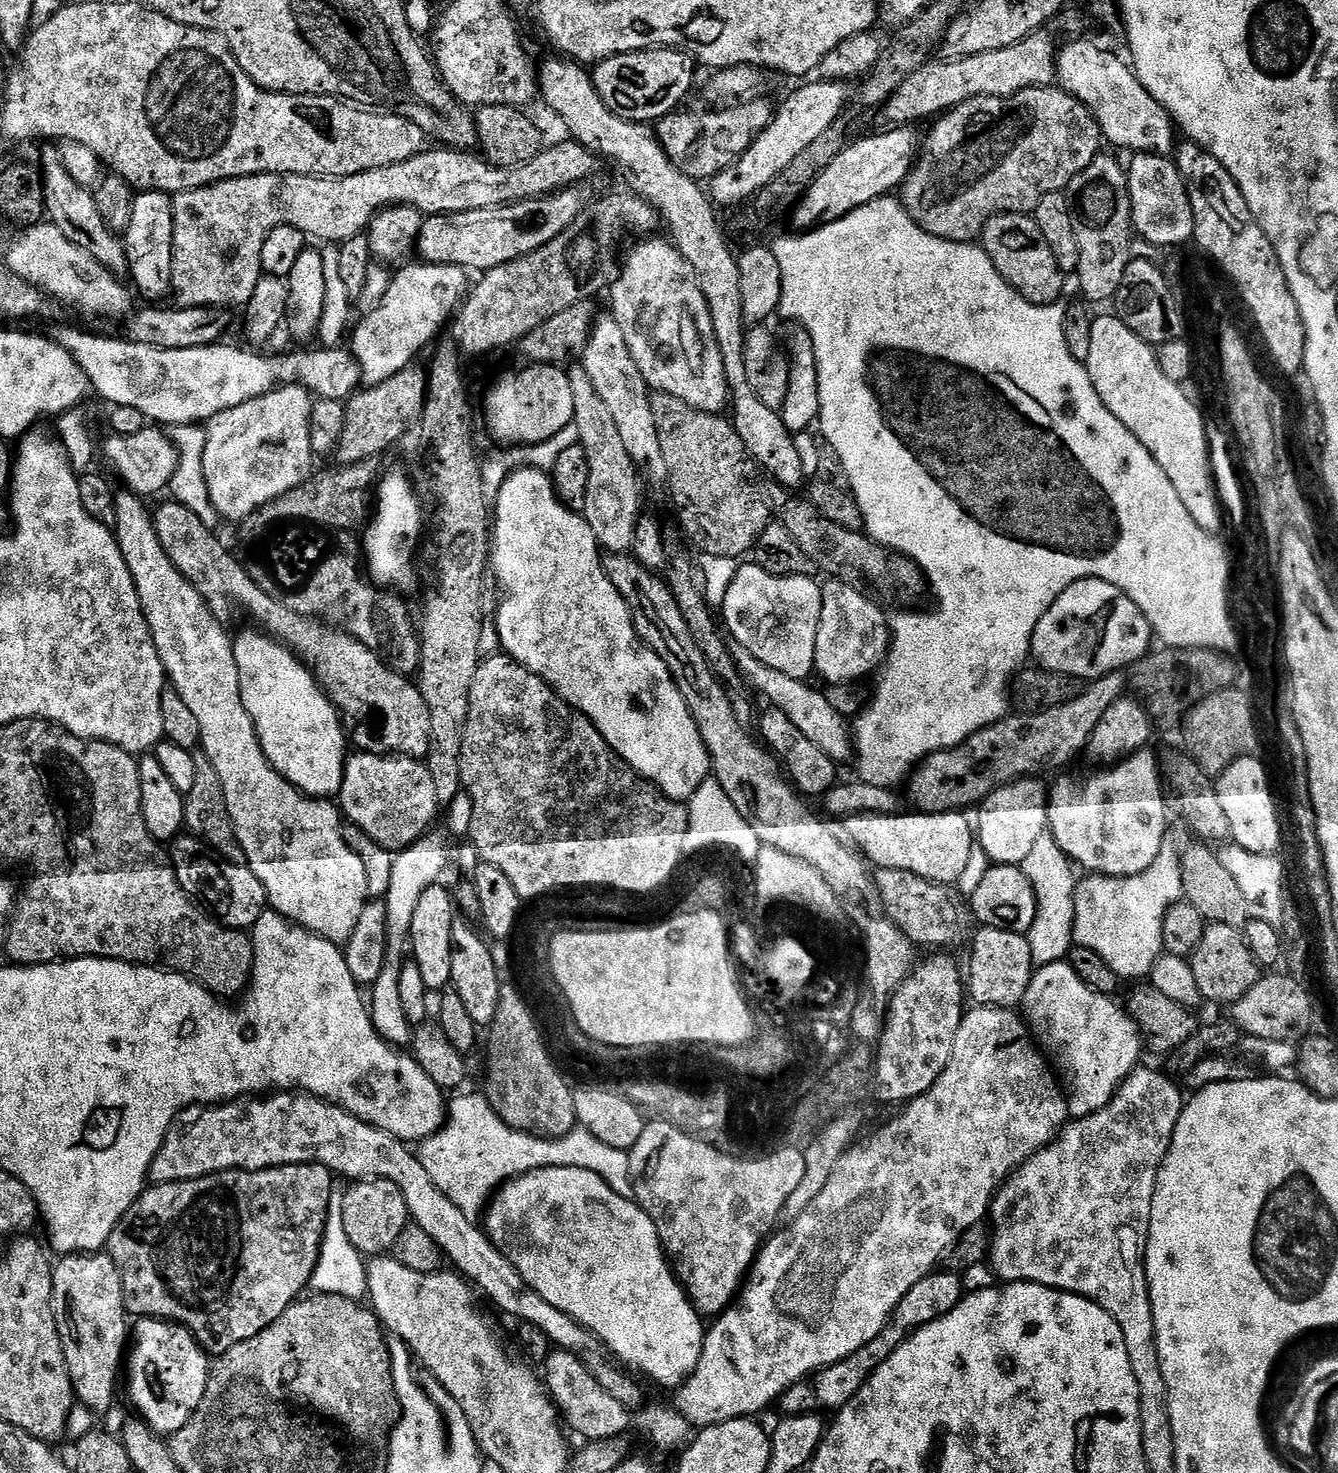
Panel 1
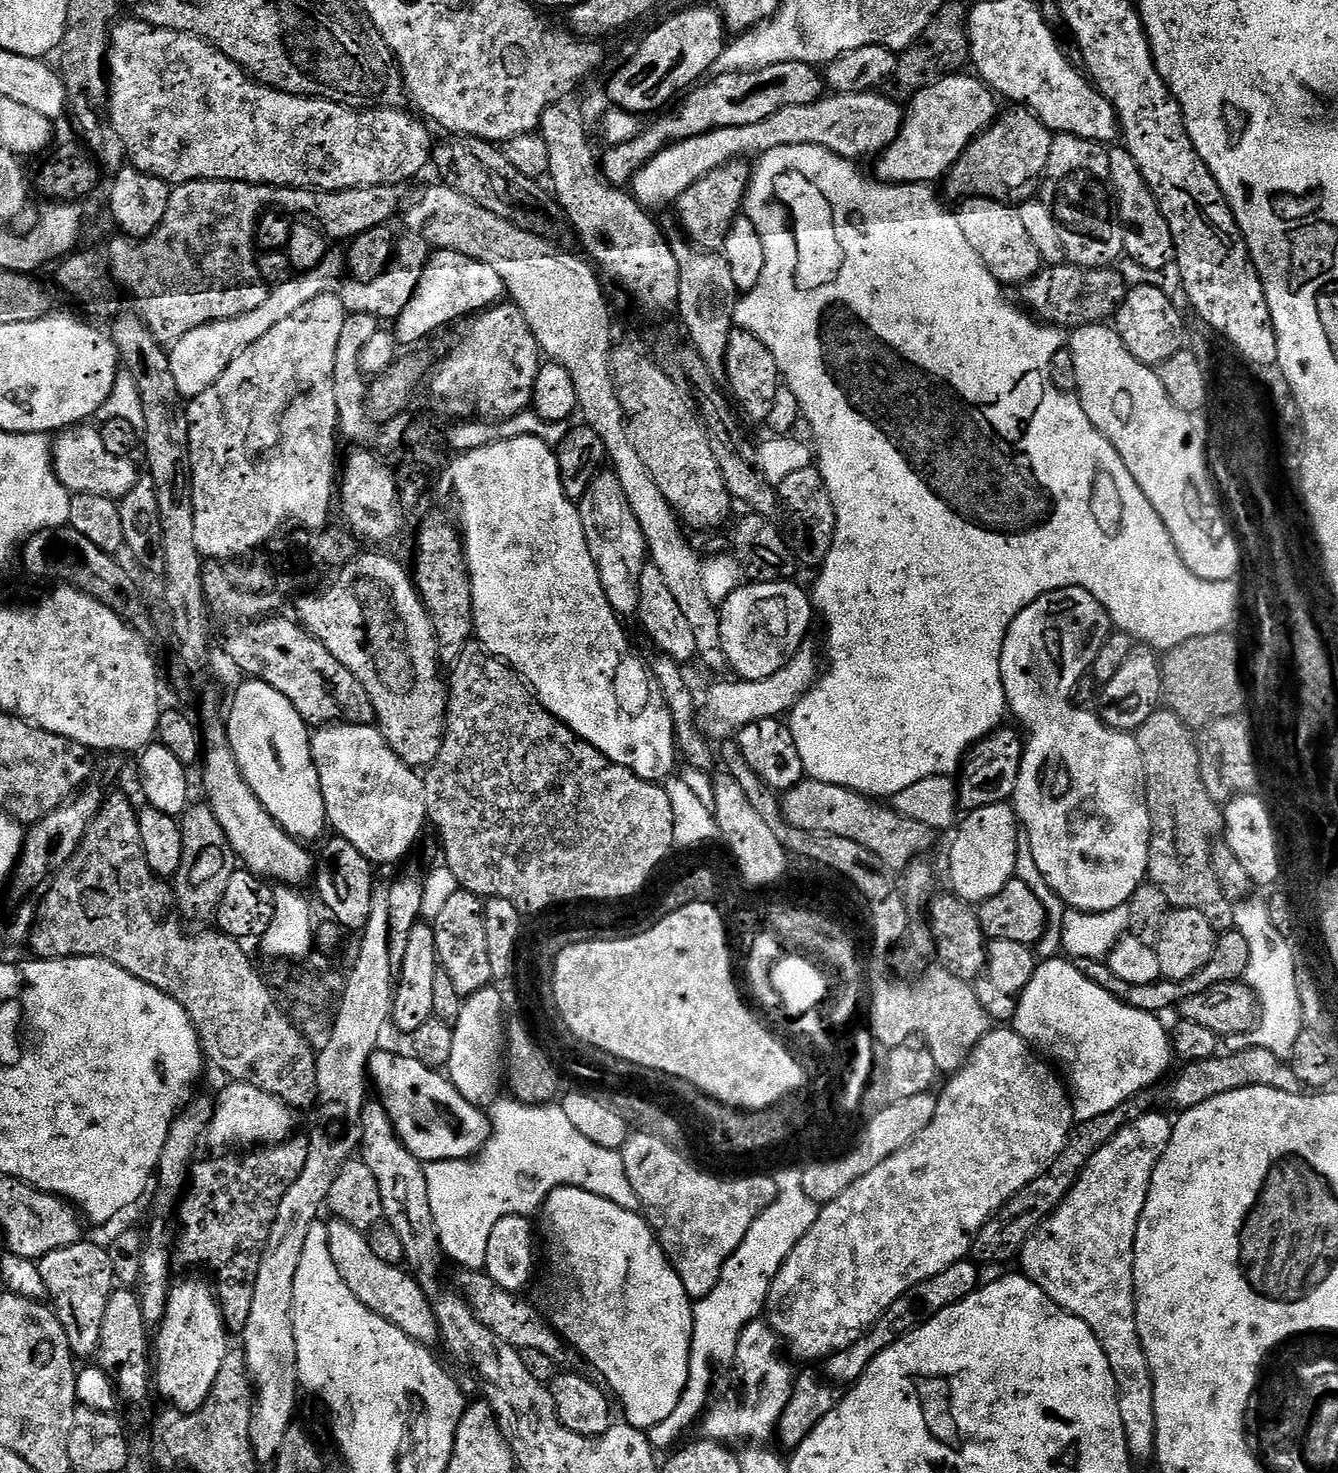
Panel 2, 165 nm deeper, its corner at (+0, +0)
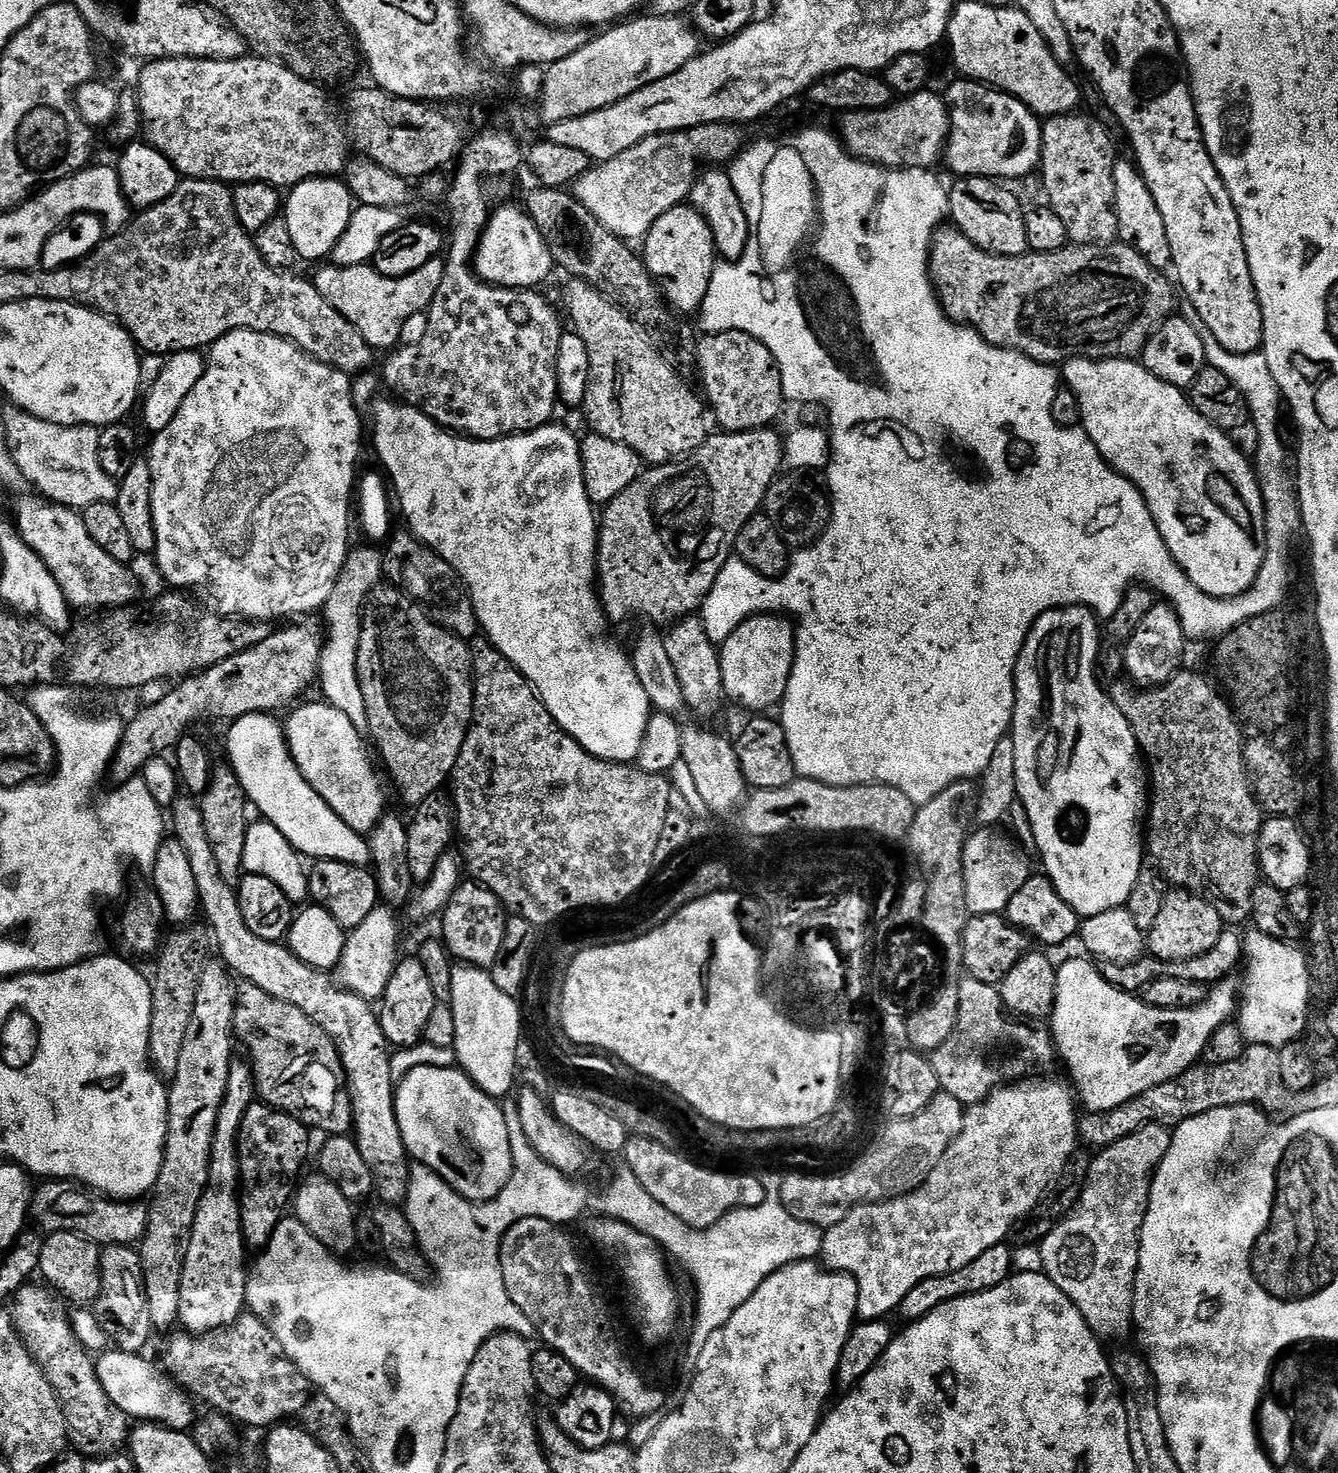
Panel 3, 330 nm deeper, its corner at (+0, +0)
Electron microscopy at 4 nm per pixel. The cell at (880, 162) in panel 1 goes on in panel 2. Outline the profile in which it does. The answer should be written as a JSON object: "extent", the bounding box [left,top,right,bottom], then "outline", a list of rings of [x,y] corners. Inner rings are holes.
{"extent":[875,74,998,184],"outline":[[[957,74],[915,93],[900,137],[875,161],[875,179],[885,184],[926,184],[943,181],[977,137],[998,119],[997,93],[975,75]]]}

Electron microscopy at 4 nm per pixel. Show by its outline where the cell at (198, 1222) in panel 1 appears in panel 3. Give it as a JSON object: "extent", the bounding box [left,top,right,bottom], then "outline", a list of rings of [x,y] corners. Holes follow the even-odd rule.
{"extent":[239,1102,310,1249],"outline":[[[254,1102],[242,1120],[239,1132],[239,1172],[241,1180],[240,1213],[245,1243],[263,1249],[285,1217],[287,1204],[294,1196],[292,1179],[308,1160],[310,1130],[298,1116]]]}

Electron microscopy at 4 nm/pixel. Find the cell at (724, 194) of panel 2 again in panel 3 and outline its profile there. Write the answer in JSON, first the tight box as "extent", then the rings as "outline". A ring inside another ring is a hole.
{"extent":[642,203,718,313],"outline":[[[687,203],[666,210],[666,214],[662,214],[662,218],[658,218],[658,222],[654,222],[654,226],[650,226],[650,230],[644,235],[642,247],[644,264],[652,279],[662,289],[663,299],[677,313],[699,313],[718,263],[714,234],[700,213]]]}

